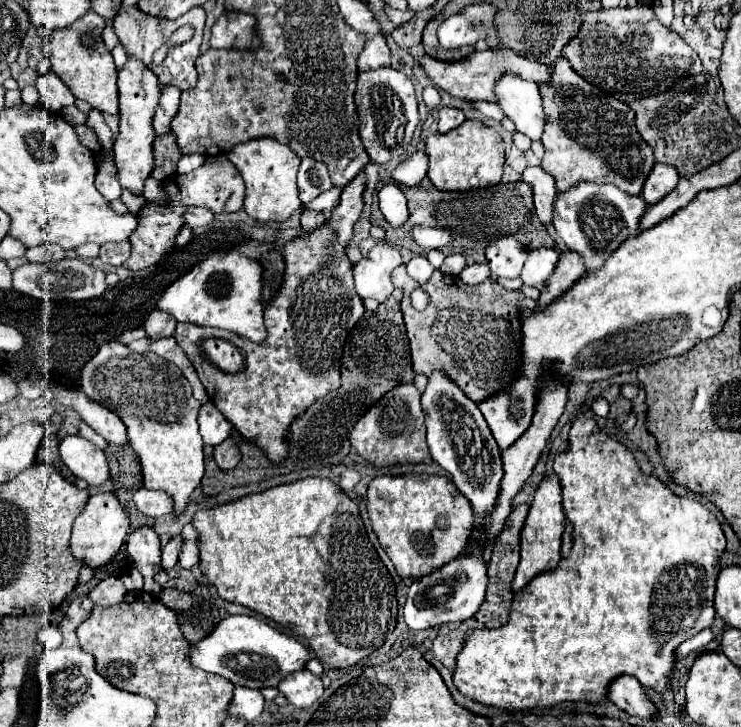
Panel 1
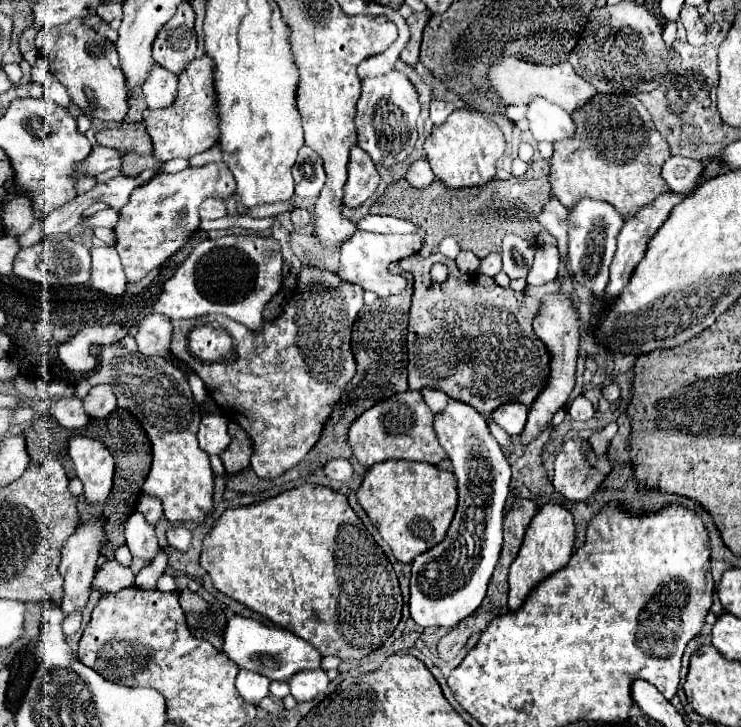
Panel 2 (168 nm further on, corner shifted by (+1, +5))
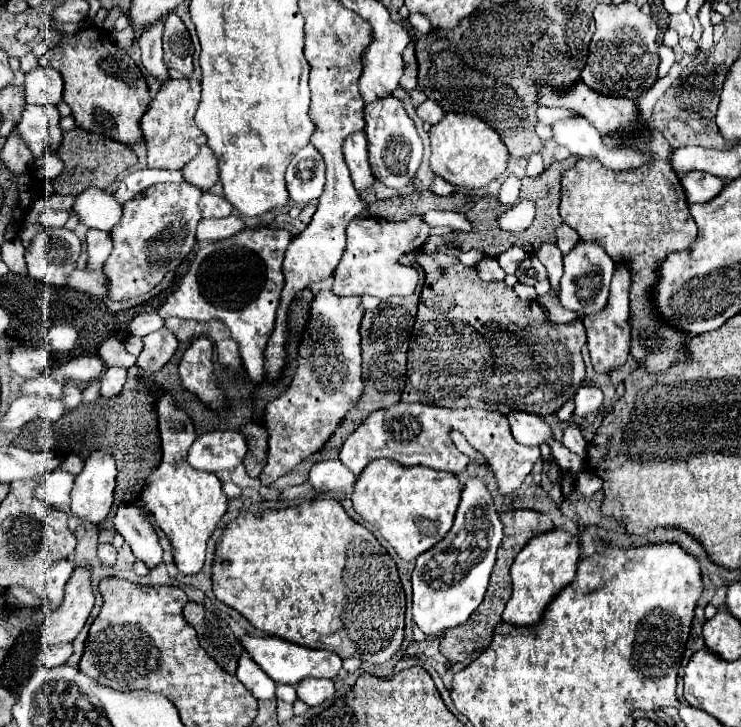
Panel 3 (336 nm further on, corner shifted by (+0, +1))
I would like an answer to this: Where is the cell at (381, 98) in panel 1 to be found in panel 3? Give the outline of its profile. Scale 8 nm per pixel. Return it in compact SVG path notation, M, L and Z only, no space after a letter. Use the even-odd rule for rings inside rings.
M385 96L365 106L365 134L369 140L369 162L373 176L387 188L403 188L413 178L423 158L423 144L413 120L395 96Z

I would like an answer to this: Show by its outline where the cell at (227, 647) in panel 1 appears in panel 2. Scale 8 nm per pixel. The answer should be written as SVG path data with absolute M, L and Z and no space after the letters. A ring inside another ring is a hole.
M234 614L228 618L226 630L224 630L224 642L222 652L238 664L238 668L252 670L256 674L266 676L268 680L288 680L292 674L308 668L320 668L320 652L302 640L300 636L294 636L292 632L284 628L266 626L254 618L246 618L240 614Z

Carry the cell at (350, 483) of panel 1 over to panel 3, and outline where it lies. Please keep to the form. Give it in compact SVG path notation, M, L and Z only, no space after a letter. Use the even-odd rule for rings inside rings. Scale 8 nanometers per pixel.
M323 460L309 470L309 482L317 492L345 490L357 482L357 476L339 460Z

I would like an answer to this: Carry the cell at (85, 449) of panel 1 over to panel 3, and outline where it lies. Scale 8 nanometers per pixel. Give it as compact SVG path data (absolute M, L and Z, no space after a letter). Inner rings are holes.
M93 452L85 460L85 468L75 478L75 486L71 490L73 516L99 526L113 506L115 476L115 460L105 456L105 452Z

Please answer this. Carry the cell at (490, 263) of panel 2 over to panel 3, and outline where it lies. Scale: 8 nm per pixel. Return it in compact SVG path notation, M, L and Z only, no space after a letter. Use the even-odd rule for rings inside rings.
M513 246L513 248L505 250L505 252L497 258L497 262L499 262L499 266L501 266L507 274L513 274L513 272L517 270L517 266L519 266L525 258L527 258L527 252L521 250L521 248L517 248L517 246Z

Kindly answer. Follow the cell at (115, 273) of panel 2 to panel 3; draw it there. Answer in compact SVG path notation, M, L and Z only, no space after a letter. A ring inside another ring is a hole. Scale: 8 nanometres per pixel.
M73 270L67 278L67 286L107 302L107 276L103 270L93 270L93 272Z

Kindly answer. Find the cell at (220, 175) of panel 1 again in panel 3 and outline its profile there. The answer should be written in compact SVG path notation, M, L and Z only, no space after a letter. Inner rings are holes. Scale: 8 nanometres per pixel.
M155 184L123 204L123 216L111 232L113 252L103 264L109 300L131 300L153 290L167 272L175 270L195 246L195 228L202 215L197 206L203 196L193 184Z

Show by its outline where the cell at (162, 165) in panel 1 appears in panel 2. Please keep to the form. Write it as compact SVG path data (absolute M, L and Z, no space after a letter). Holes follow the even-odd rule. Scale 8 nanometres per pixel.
M124 122L116 128L98 132L96 138L98 138L98 144L102 144L102 146L120 148L126 152L124 168L120 168L122 174L136 176L138 172L142 172L146 168L154 170L154 168L162 166L162 162L158 158L154 158L152 138L148 136L144 122L138 122L138 124Z

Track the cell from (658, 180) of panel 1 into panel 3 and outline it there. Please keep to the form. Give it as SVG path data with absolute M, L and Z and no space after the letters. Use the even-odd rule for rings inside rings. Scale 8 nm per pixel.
M689 172L689 176L685 176L685 180L681 180L681 184L685 188L689 204L713 200L725 186L725 182L721 178L709 176L705 172Z

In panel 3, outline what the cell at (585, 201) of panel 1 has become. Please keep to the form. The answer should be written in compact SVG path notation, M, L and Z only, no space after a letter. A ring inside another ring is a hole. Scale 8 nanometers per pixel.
M579 242L579 246L575 246L569 254L563 256L563 264L565 264L565 272L563 272L561 290L559 290L561 304L567 310L583 314L583 316L601 312L609 298L609 284L611 284L611 276L615 272L615 262L597 244Z

